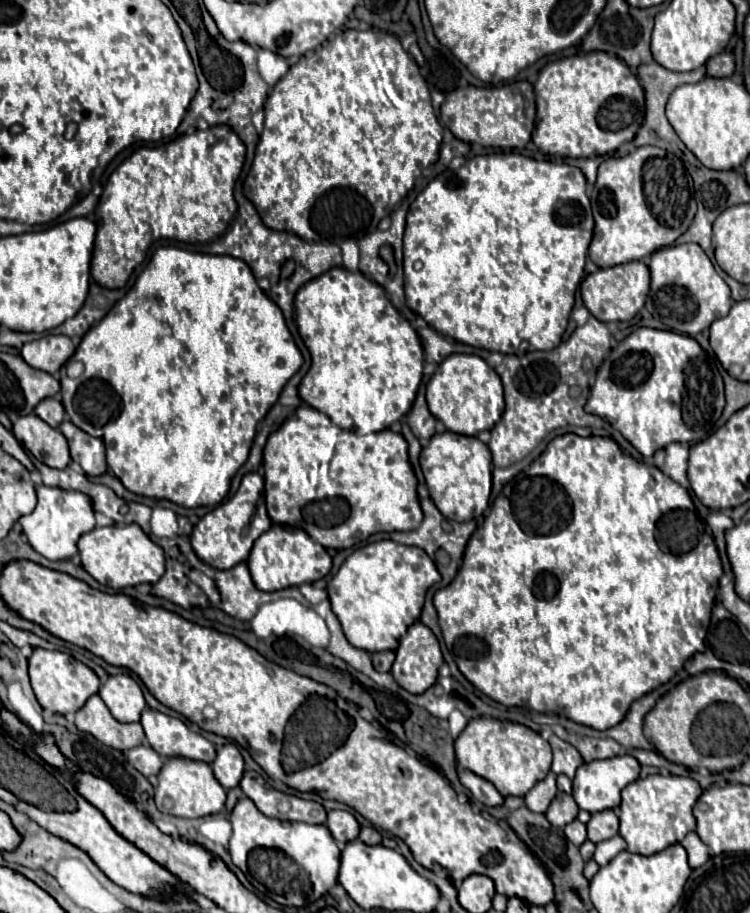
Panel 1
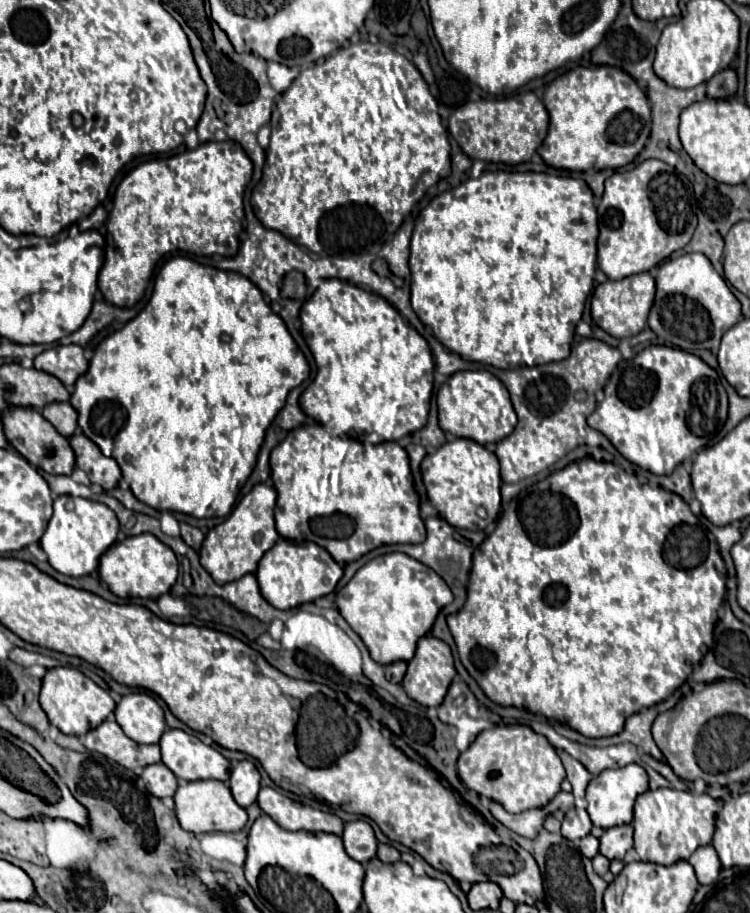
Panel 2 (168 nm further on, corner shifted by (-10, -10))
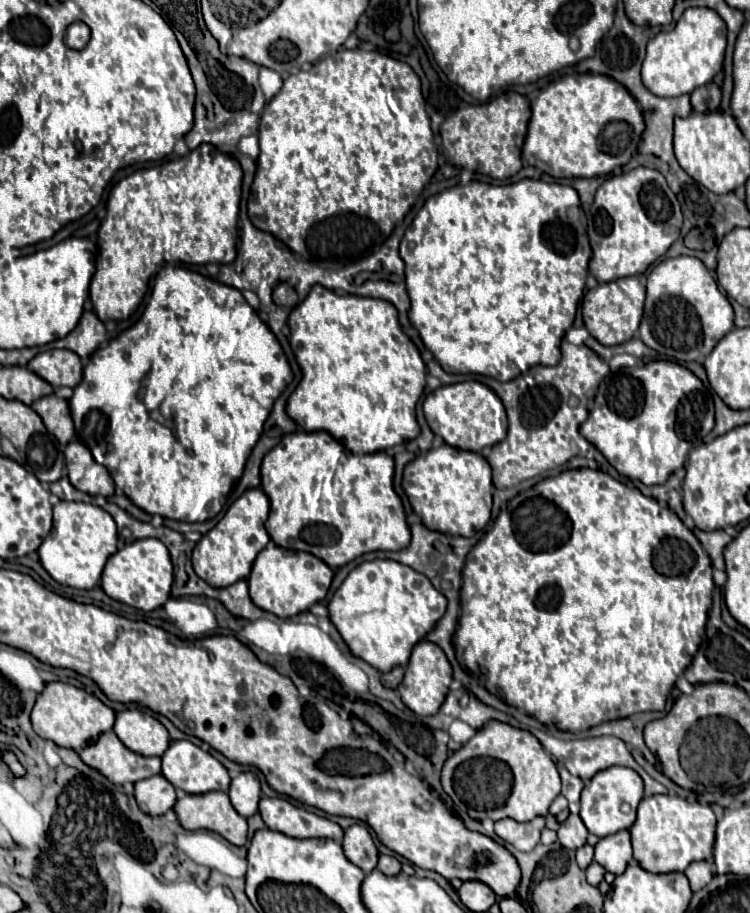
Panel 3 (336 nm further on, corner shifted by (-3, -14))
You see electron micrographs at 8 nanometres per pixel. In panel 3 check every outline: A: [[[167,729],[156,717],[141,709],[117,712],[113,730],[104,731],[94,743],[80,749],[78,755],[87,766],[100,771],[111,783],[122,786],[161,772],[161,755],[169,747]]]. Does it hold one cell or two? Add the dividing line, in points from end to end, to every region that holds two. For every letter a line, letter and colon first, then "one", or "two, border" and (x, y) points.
A: two, border (113, 730), (114, 734), (134, 752), (144, 756), (155, 755), (159, 758)

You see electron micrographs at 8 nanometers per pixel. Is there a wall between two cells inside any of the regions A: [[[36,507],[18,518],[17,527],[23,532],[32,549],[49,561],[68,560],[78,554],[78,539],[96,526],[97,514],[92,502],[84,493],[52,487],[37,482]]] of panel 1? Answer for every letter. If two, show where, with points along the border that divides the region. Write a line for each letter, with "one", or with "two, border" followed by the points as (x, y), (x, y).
A: one

